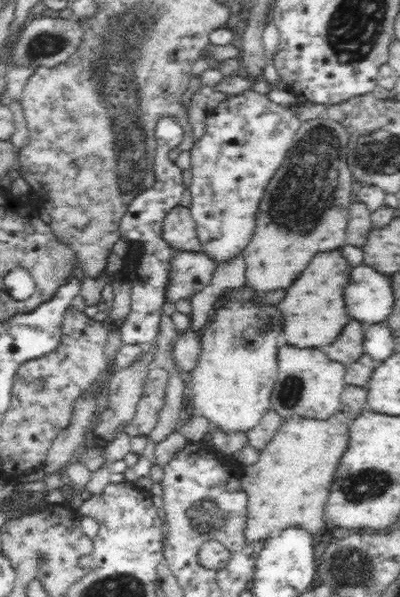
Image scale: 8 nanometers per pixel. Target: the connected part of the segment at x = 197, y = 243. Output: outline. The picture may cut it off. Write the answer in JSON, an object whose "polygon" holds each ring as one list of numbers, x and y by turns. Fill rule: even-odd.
{"polygon":[[175,204,169,208,164,219,165,240,171,242,175,249,197,251,203,249,203,242,197,233,195,218,191,208]]}

